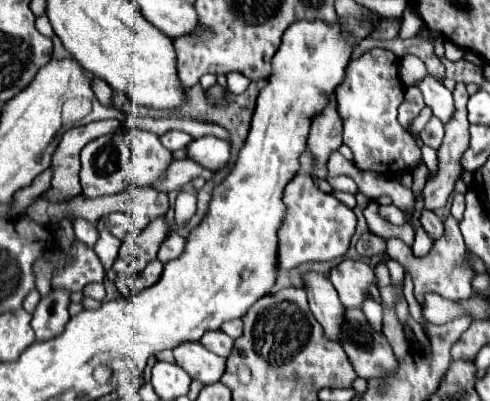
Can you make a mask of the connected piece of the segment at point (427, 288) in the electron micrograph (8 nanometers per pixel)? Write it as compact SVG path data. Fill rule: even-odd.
M448 216L444 221L444 228L446 228L444 236L440 240L436 240L432 250L422 258L416 258L412 254L412 248L406 244L400 244L400 240L388 240L386 242L386 254L392 260L396 260L404 268L406 274L410 274L410 278L414 282L414 296L416 296L420 308L424 306L424 296L428 292L440 294L440 296L454 300L454 302L460 302L460 300L466 300L472 296L470 280L474 278L474 272L470 270L470 266L464 264L468 250L464 248L464 240L460 236L459 222L454 216Z

